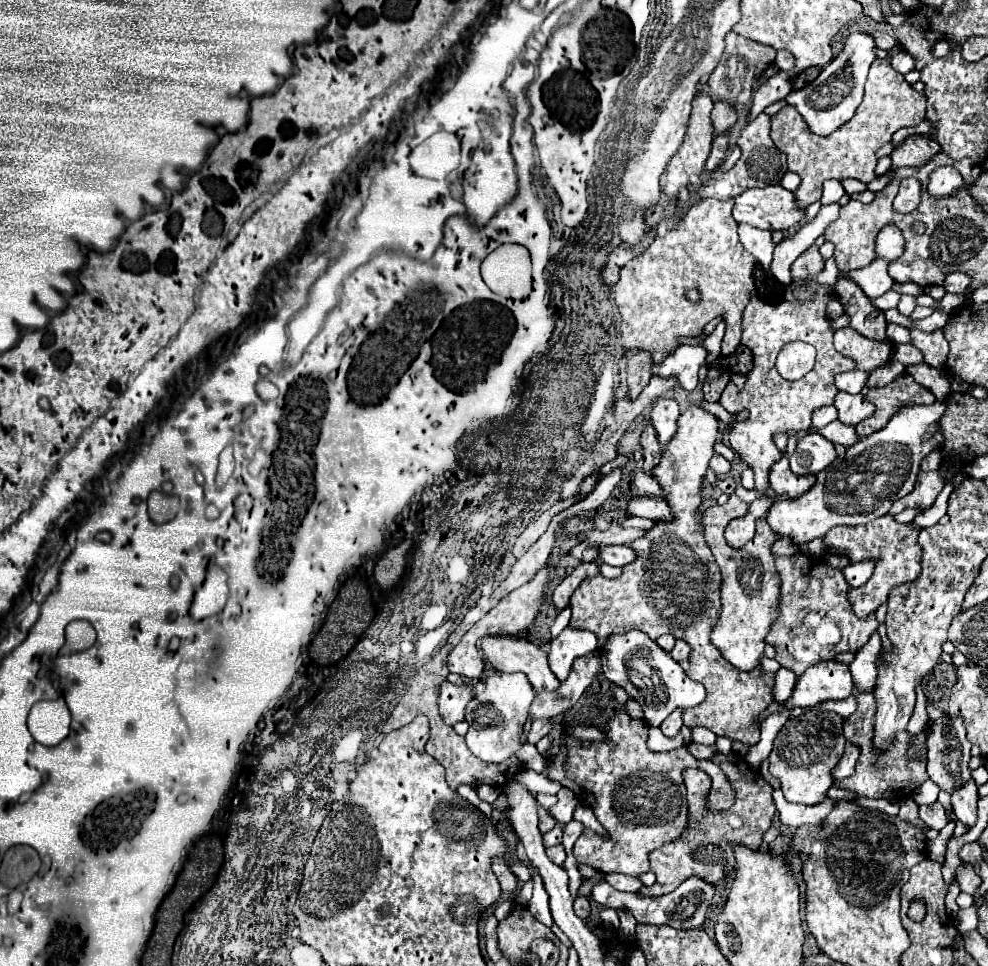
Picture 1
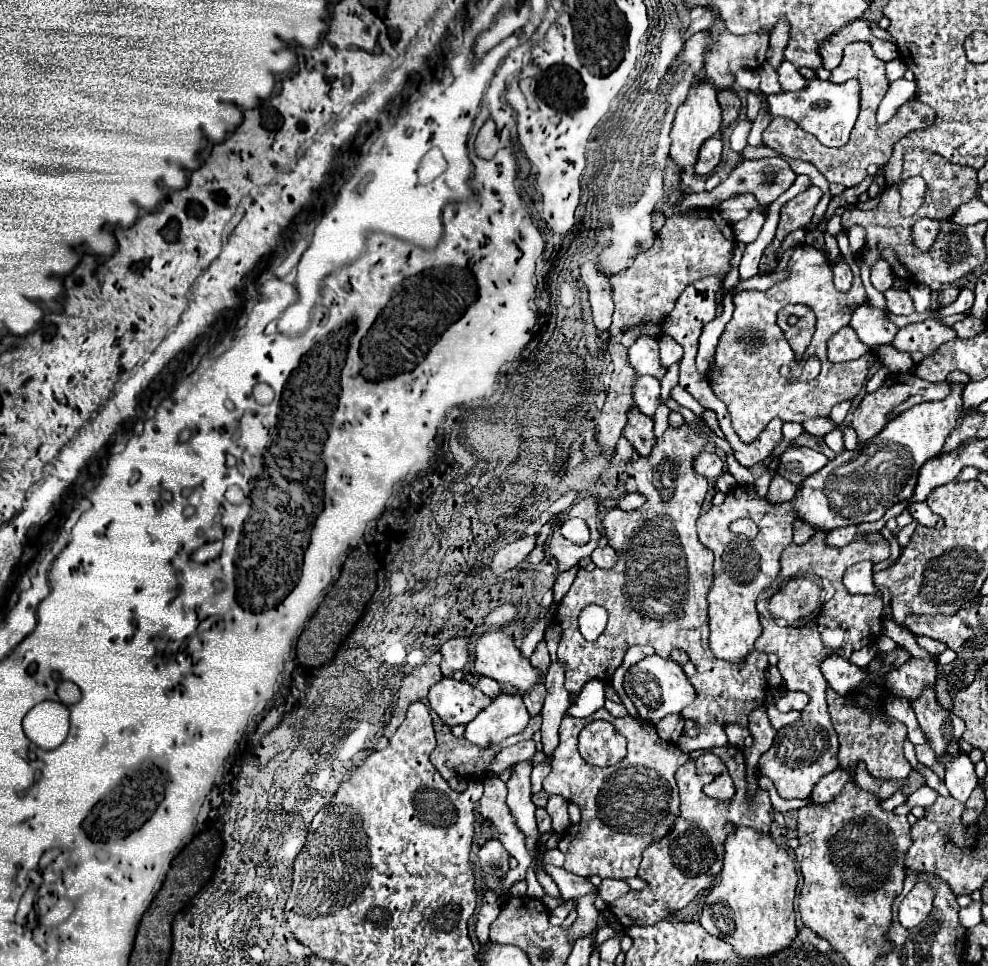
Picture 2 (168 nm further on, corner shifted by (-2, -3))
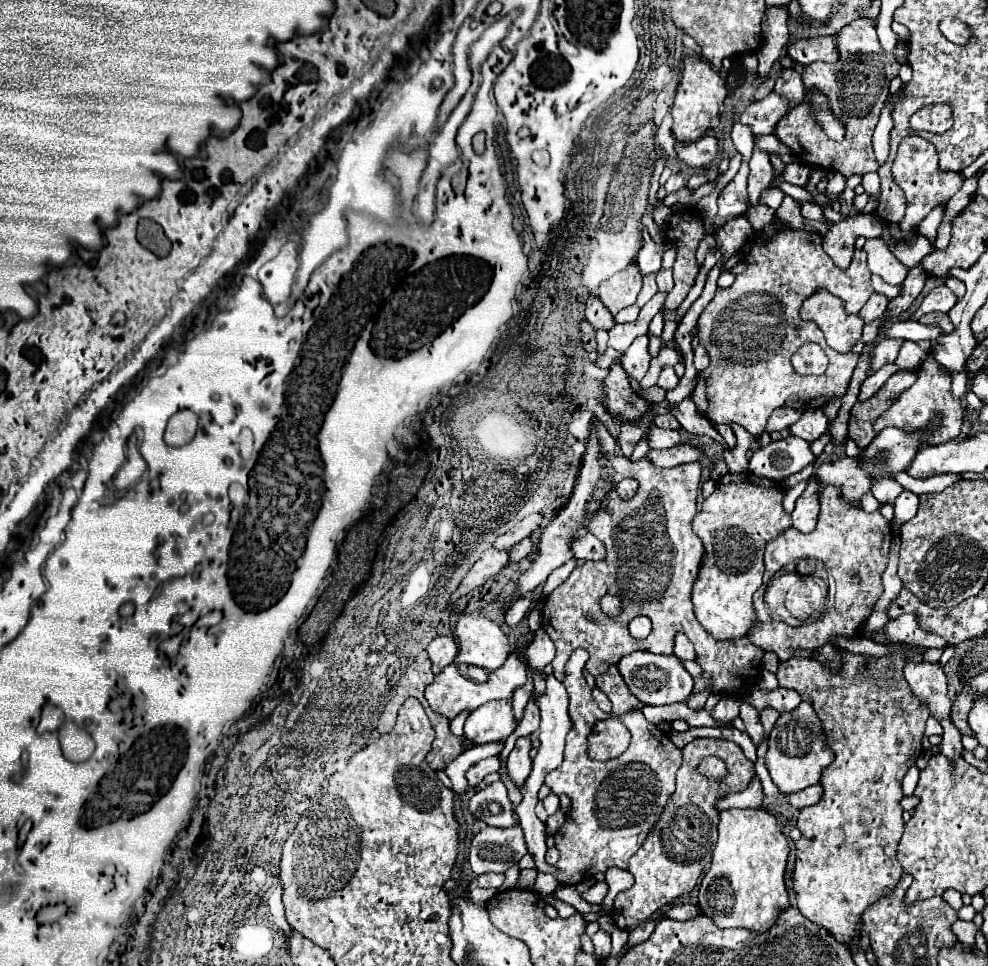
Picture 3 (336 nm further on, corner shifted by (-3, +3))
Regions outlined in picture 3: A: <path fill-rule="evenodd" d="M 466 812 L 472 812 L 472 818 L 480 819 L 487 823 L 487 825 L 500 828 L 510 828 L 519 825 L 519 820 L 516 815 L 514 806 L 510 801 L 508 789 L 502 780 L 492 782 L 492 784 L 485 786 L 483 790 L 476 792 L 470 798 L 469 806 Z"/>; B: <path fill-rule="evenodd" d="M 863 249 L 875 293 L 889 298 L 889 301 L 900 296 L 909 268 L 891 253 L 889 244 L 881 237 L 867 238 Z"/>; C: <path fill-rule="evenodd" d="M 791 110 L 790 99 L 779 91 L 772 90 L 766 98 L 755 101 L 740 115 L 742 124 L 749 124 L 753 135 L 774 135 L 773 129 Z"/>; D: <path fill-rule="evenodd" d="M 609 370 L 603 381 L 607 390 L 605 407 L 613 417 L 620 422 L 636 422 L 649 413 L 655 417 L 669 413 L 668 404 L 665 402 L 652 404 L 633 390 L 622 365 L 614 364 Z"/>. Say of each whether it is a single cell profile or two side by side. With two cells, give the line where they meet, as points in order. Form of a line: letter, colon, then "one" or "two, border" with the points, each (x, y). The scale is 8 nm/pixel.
A: one
B: two, border (871, 275), (879, 275), (890, 284), (902, 284)
C: one
D: one

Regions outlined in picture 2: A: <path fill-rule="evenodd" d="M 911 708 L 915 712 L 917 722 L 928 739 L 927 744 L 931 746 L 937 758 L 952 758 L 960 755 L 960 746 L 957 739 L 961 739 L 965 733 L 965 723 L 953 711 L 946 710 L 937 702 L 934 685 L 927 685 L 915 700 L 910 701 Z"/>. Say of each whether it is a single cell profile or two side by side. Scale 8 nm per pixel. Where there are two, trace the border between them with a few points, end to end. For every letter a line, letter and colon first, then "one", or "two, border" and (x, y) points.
A: one

